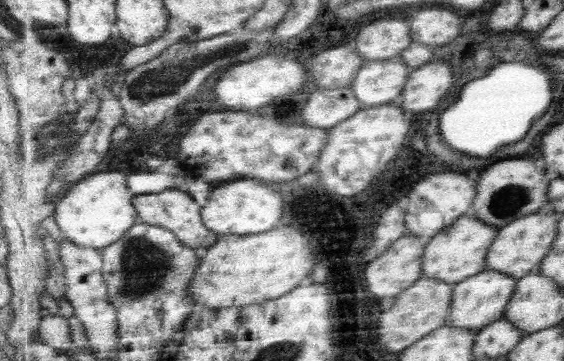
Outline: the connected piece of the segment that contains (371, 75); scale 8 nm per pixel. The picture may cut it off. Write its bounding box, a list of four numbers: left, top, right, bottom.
[352,58,411,108]

